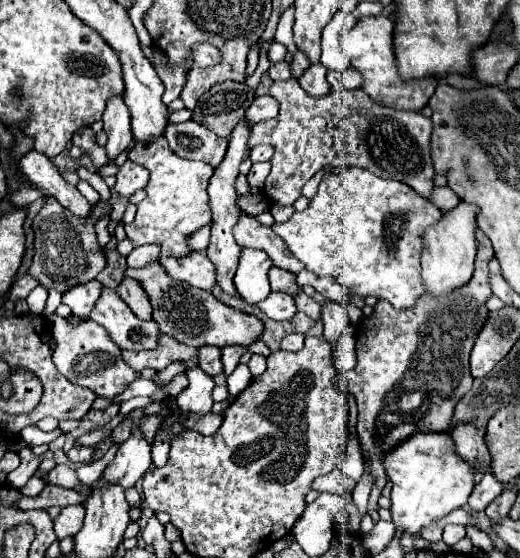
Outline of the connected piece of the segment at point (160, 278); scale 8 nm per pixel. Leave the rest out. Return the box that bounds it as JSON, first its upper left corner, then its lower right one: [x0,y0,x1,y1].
[125,262,263,348]

